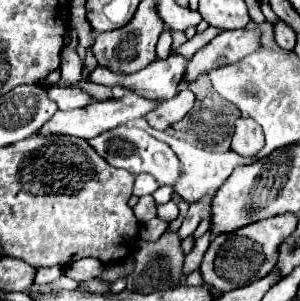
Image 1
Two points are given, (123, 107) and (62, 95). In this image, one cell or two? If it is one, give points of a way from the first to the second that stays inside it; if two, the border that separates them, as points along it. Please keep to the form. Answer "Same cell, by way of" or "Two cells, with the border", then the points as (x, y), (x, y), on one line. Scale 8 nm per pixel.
Two cells, with the border (58, 110), (68, 111), (75, 110), (78, 108), (84, 108), (84, 106), (89, 106), (95, 100)

